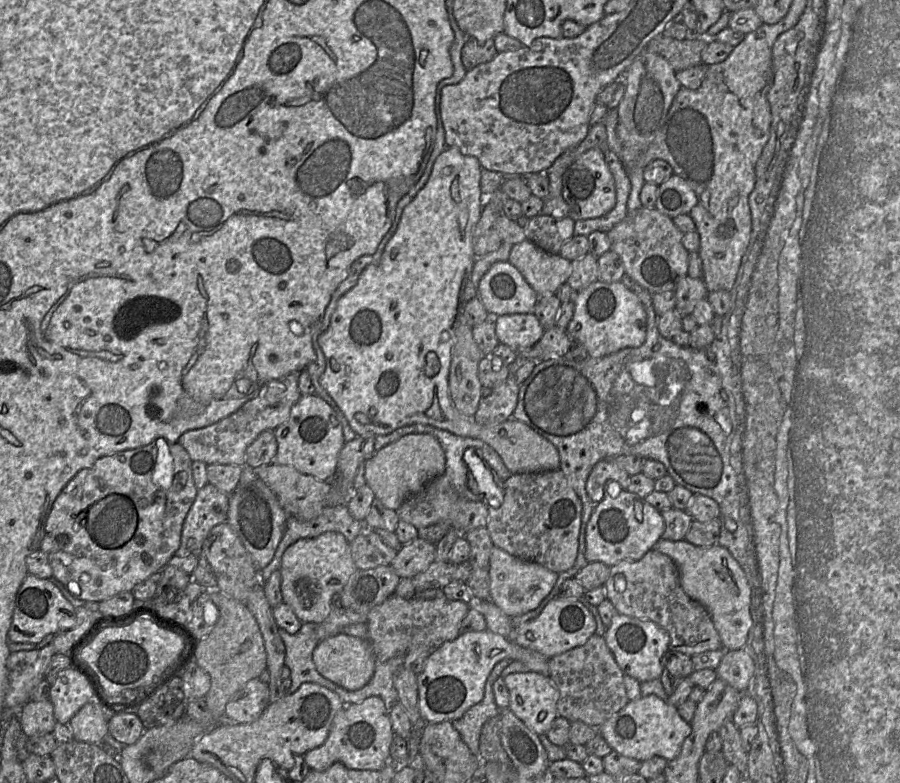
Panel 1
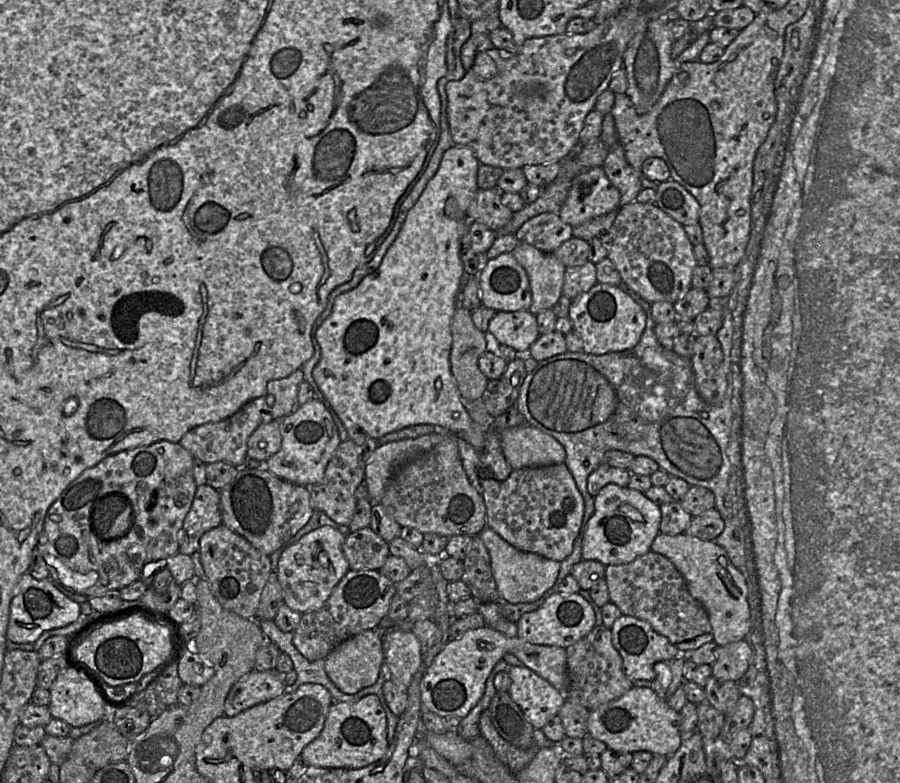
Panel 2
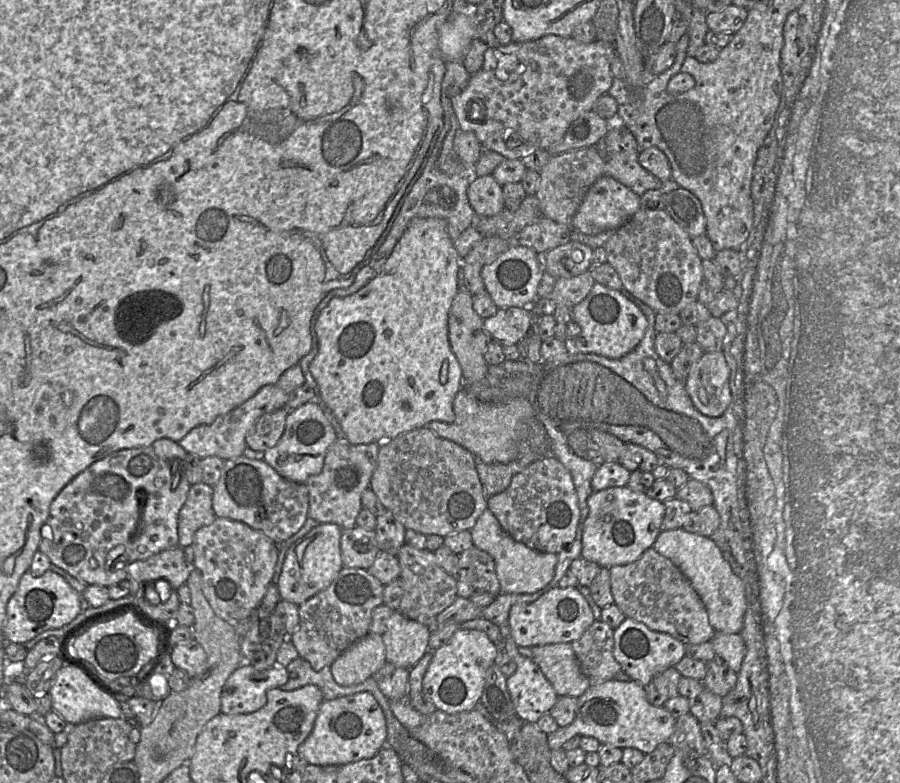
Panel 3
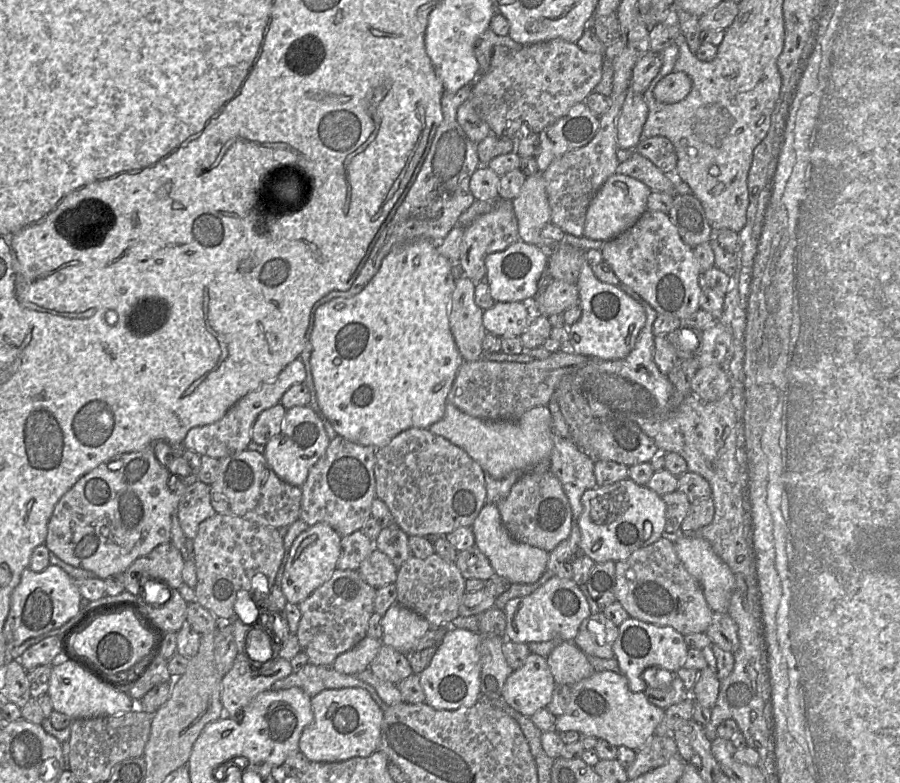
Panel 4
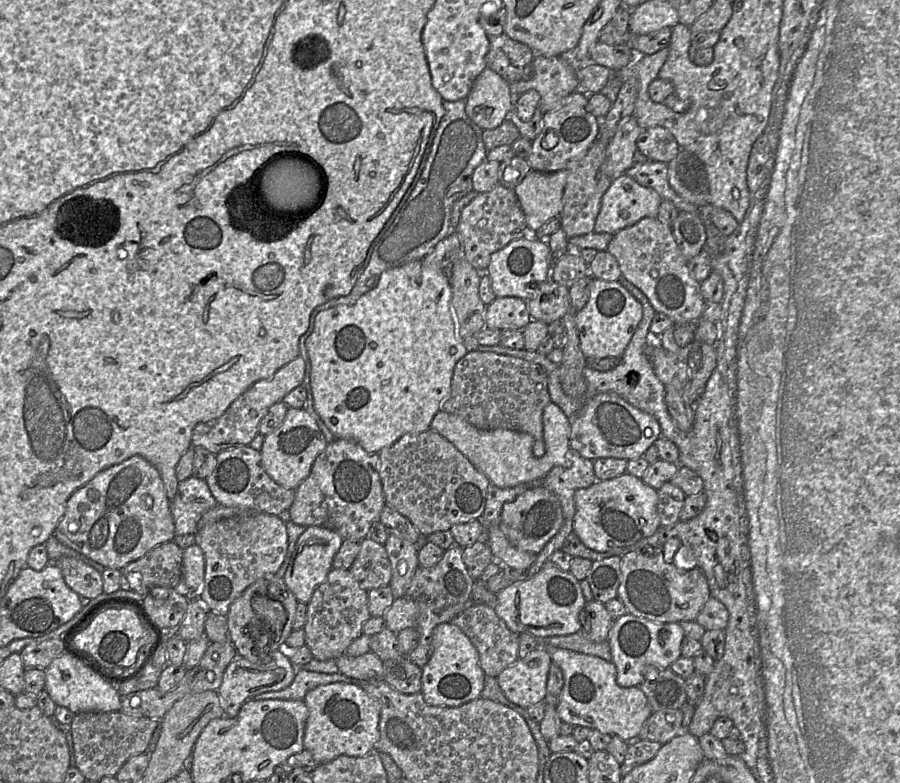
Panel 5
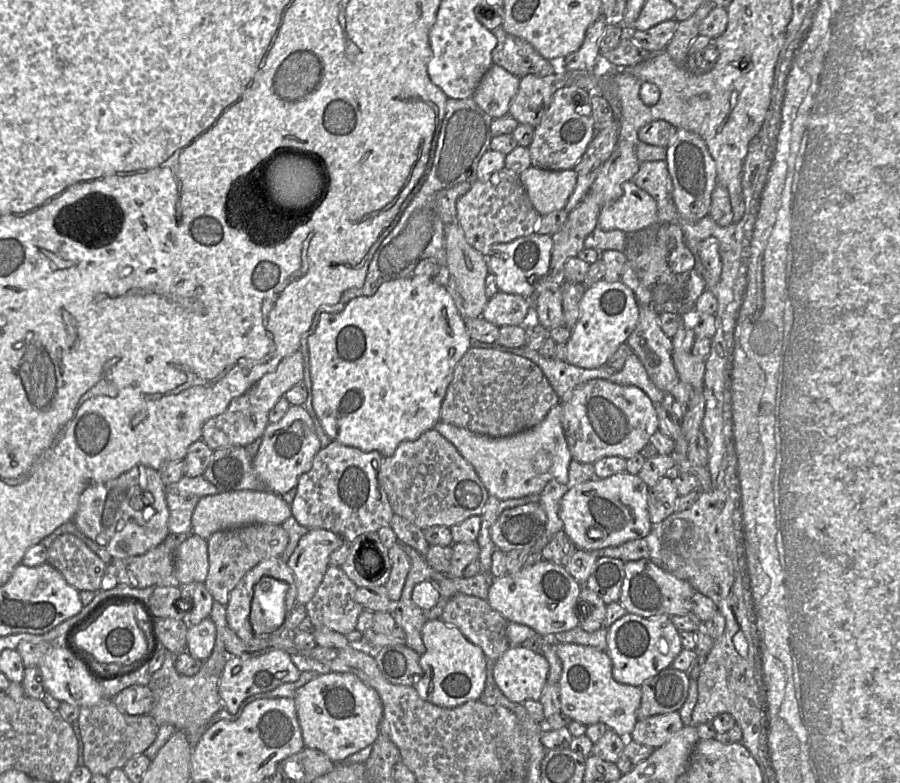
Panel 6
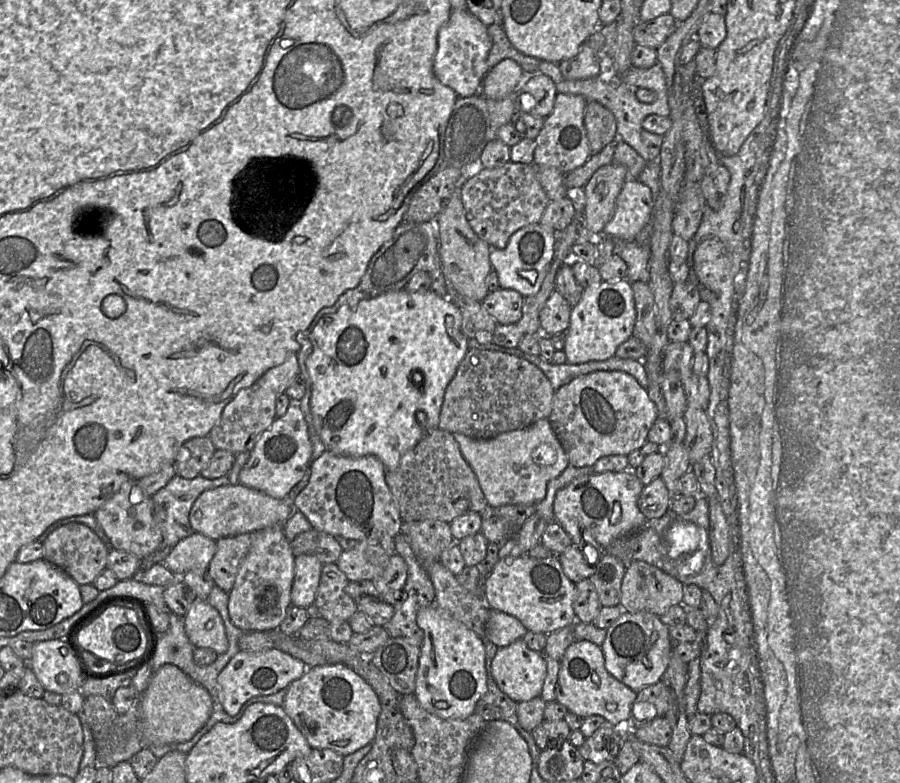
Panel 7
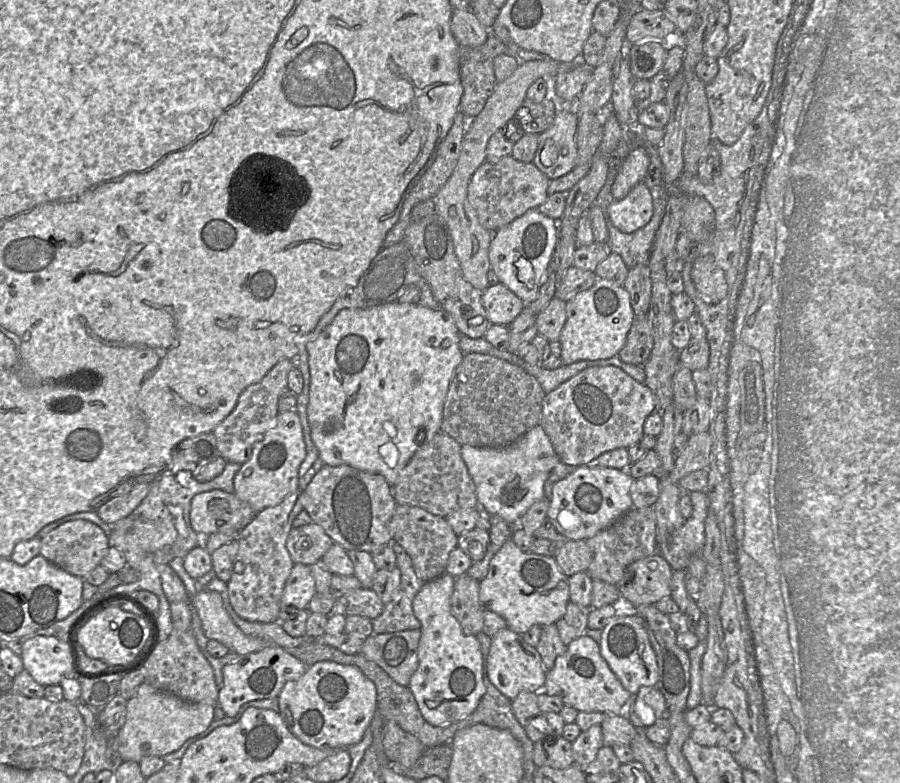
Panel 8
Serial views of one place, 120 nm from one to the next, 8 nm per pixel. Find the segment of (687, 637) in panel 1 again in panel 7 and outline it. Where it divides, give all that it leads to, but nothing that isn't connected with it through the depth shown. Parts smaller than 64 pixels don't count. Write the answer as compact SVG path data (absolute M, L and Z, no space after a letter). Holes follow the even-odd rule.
M631 561L626 569L621 585L620 607L630 613L649 612L657 616L665 614L675 605L683 604L683 584L645 561Z

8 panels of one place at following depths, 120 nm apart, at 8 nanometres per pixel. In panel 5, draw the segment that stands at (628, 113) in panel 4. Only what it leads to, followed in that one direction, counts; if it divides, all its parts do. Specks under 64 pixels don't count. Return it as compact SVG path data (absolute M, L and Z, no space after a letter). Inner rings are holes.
M633 116L626 117L606 149L605 173L613 181L633 166L636 142L642 129Z

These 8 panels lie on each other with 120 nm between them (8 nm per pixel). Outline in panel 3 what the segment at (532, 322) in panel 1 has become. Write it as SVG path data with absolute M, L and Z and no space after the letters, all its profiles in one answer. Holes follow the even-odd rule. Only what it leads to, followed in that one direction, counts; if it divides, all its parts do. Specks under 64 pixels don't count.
M523 307L499 308L497 313L483 320L486 333L501 344L518 344L530 326L530 313Z

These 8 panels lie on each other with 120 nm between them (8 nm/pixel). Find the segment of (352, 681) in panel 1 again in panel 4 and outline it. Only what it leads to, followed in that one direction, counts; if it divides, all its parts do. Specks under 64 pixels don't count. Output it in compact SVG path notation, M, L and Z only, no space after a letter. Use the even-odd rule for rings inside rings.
M366 636L352 649L340 654L331 666L339 673L357 675L369 668L381 645L381 640Z

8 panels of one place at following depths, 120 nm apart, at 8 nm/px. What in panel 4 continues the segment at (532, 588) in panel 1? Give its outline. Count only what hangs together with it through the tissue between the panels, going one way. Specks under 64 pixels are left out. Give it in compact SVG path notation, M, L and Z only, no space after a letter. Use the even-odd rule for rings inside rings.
M485 503L471 528L475 546L488 558L495 574L507 579L511 584L534 583L544 573L549 553L515 540L503 526L496 504Z

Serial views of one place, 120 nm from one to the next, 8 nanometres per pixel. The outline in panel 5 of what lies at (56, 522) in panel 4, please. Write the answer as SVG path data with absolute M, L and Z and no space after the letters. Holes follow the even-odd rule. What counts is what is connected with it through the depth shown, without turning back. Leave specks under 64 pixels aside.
M133 456L99 472L68 499L63 517L53 535L57 540L105 568L121 570L152 548L172 541L176 535L164 483L158 470L142 456Z

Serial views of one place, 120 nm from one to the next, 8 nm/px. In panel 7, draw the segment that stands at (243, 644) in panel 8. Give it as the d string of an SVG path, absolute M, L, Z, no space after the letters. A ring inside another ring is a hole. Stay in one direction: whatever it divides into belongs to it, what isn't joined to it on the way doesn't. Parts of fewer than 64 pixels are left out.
M196 598L183 617L186 635L195 648L211 648L218 655L226 652L228 639L218 610Z

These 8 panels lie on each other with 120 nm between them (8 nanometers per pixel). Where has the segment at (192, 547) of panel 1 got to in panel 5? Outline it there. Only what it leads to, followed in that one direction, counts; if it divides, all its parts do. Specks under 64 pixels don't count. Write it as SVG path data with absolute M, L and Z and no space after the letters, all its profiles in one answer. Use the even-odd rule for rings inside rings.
M191 476L180 481L170 504L176 535L195 534L202 515L217 504L206 479Z

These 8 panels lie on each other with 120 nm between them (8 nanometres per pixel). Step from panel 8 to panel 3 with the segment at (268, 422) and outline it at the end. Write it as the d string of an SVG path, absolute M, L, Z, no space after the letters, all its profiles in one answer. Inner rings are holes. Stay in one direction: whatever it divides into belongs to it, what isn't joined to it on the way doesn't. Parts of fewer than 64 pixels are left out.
M299 364L288 368L279 379L263 386L256 394L235 409L217 417L210 424L203 424L191 429L178 444L190 454L199 458L217 456L224 461L241 456L246 445L246 437L255 422L264 414L285 408L295 391L305 383L305 377Z

